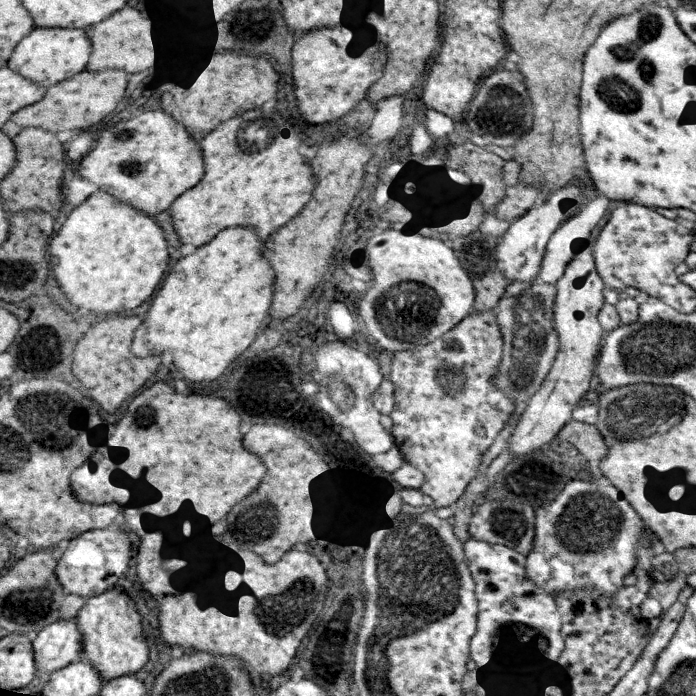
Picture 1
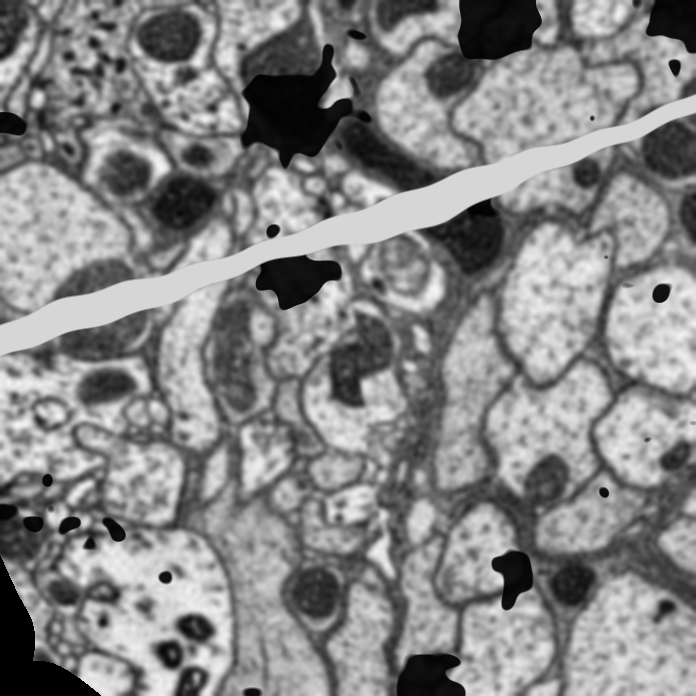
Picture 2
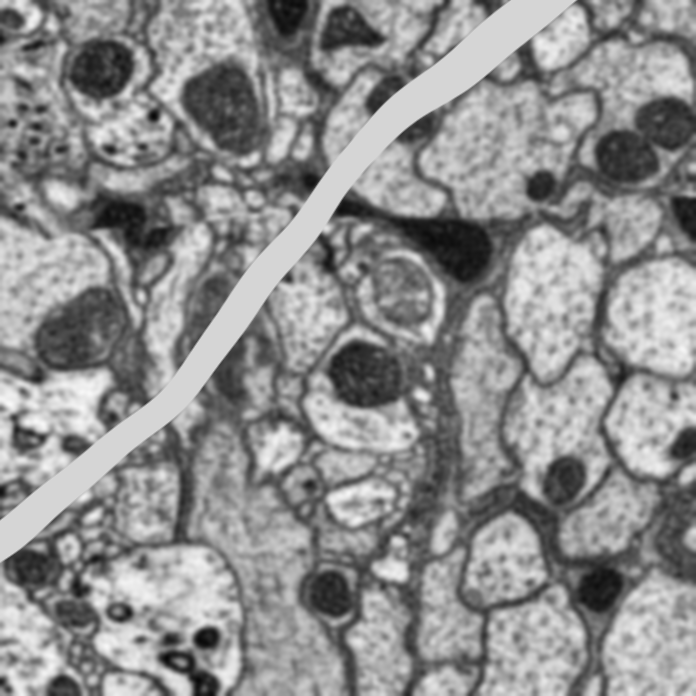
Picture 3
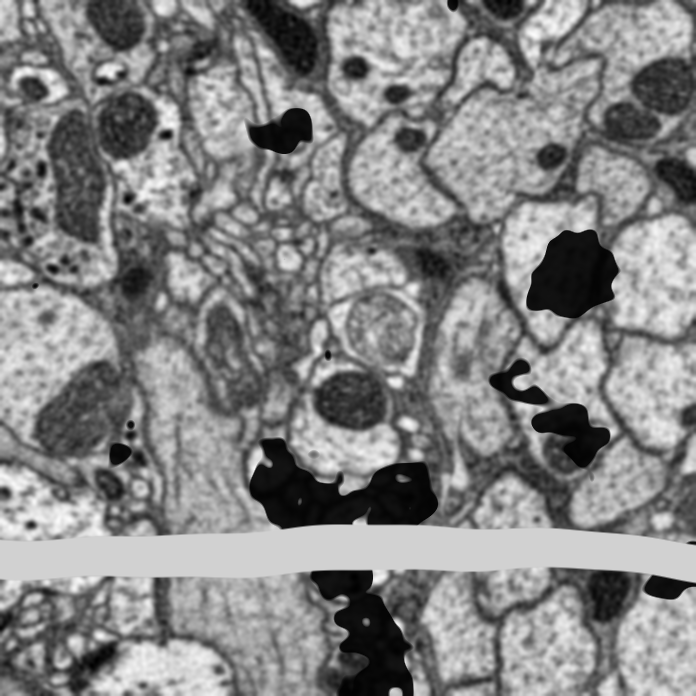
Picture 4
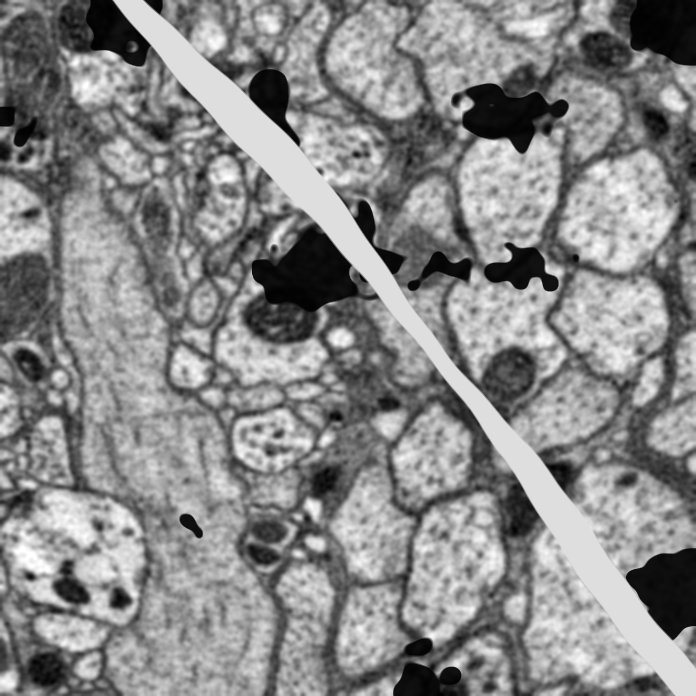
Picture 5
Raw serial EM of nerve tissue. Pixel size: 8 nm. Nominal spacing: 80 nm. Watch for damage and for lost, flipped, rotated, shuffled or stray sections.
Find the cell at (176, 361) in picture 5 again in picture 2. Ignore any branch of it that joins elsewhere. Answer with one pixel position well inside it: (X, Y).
(266, 452)

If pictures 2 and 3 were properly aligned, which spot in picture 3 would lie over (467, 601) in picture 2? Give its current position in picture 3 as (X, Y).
(487, 617)

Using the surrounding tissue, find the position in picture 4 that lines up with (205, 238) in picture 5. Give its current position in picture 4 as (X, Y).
(275, 327)

